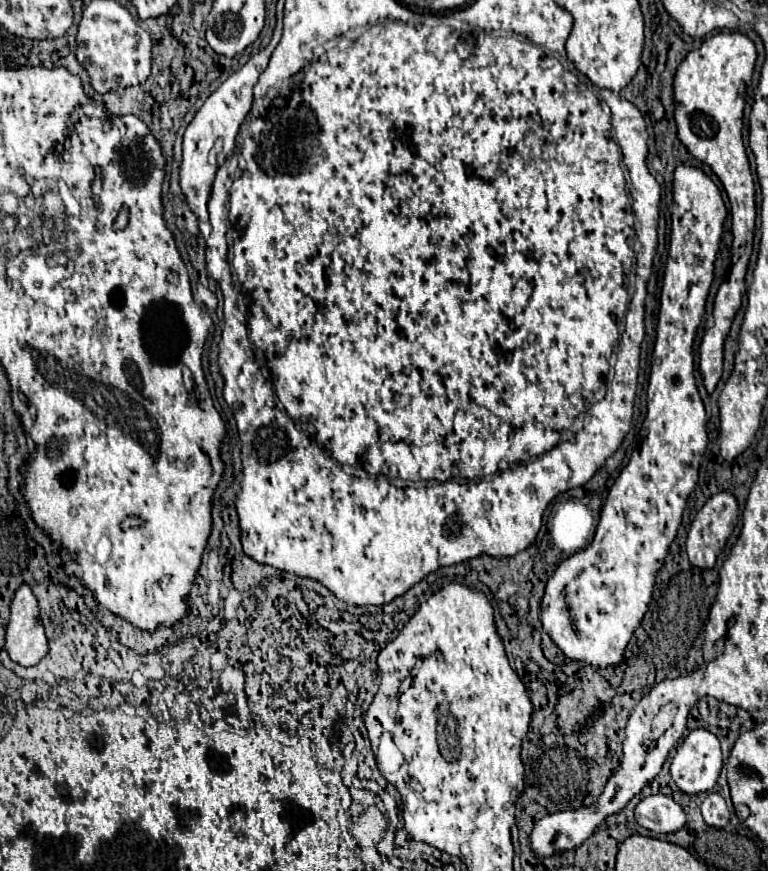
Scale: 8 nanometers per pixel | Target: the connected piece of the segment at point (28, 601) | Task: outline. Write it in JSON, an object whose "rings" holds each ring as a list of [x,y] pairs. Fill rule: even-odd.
{"rings":[[[22,584],[12,598],[6,626],[6,652],[20,666],[34,666],[48,652],[44,628],[38,620],[38,604],[26,584]]]}

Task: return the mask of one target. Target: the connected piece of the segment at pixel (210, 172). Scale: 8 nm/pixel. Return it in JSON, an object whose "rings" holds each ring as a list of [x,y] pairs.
{"rings":[[[236,72],[222,82],[222,86],[208,96],[202,108],[196,112],[194,120],[184,132],[184,158],[180,168],[180,188],[186,196],[190,210],[202,220],[208,222],[208,200],[212,194],[212,184],[218,166],[232,154],[236,146],[236,136],[242,120],[252,106],[252,88],[256,82],[236,82]]]}

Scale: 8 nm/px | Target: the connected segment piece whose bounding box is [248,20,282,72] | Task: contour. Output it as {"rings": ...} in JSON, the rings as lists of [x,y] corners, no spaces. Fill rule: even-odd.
{"rings":[[[278,20],[278,26],[274,28],[274,36],[272,36],[270,44],[268,44],[264,50],[260,50],[256,56],[252,56],[252,58],[248,60],[248,64],[252,64],[254,68],[258,68],[258,70],[262,72],[262,70],[268,66],[270,56],[272,56],[274,48],[276,48],[276,46],[278,46],[278,42],[280,42],[280,36],[282,36],[282,30],[280,30],[280,20]]]}

